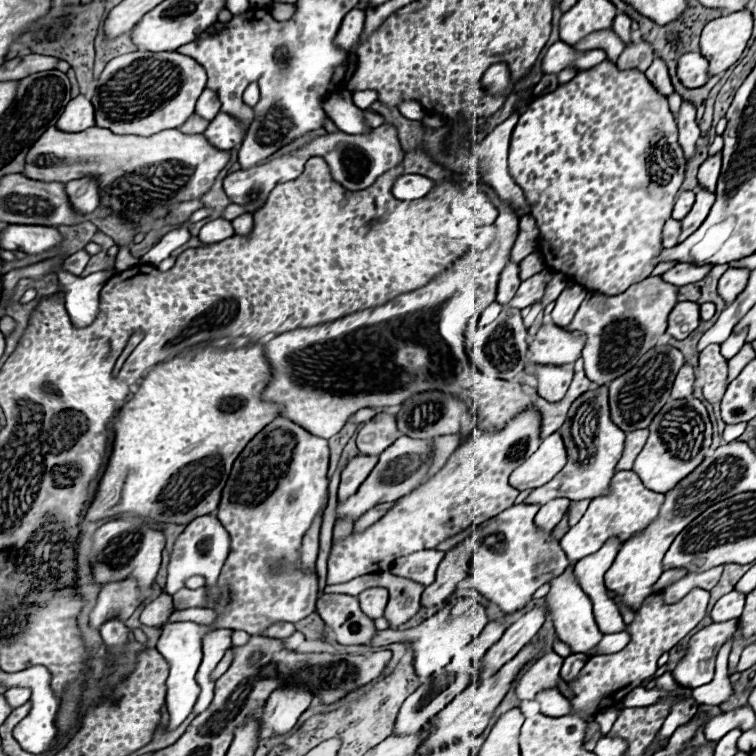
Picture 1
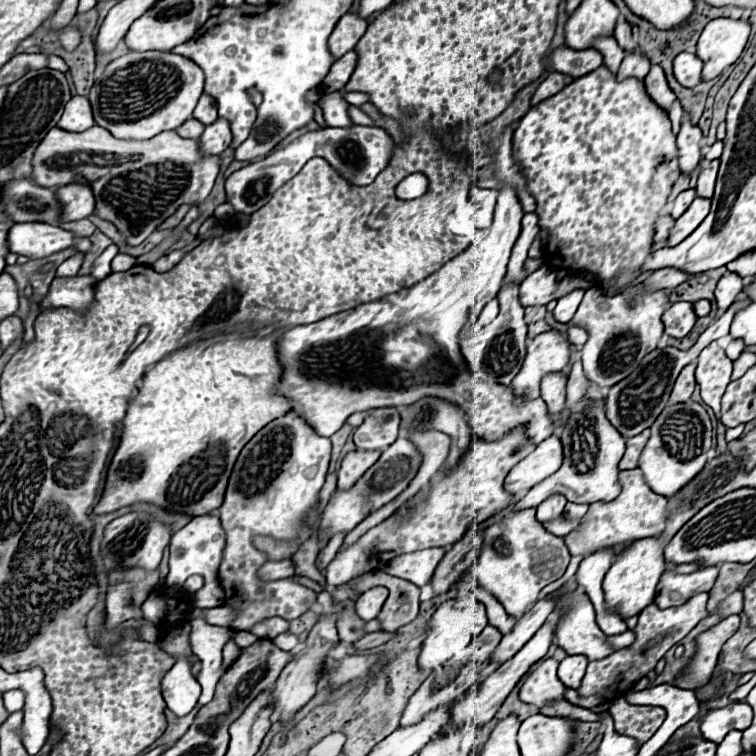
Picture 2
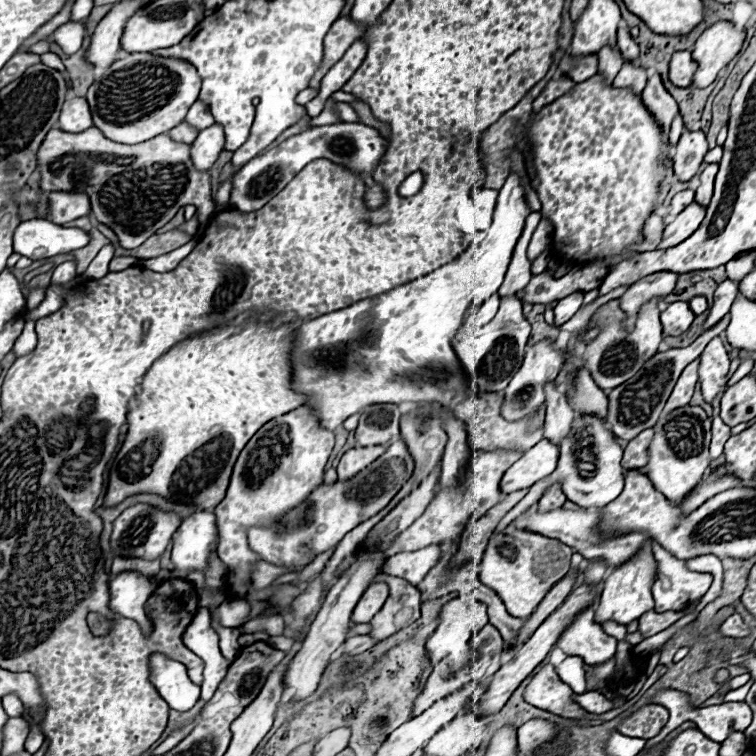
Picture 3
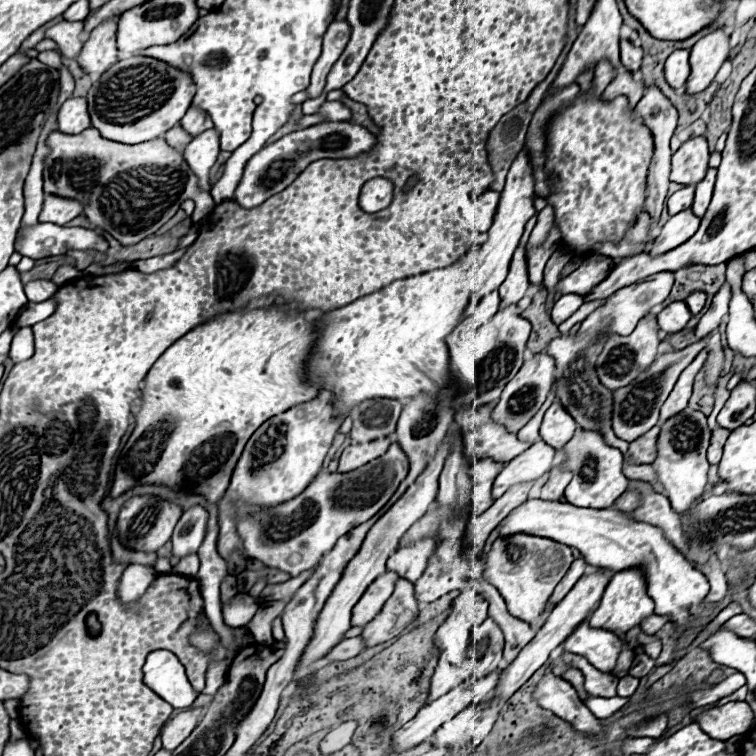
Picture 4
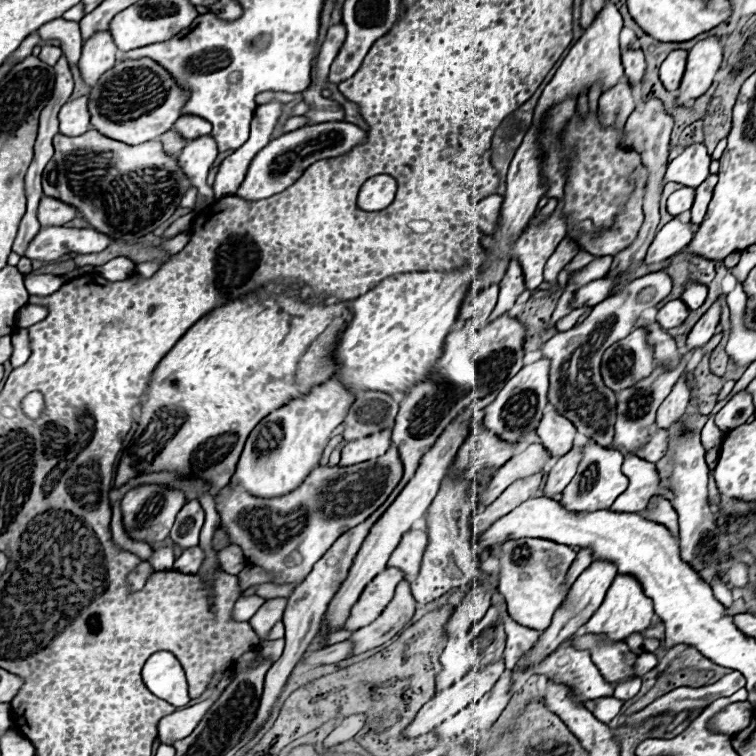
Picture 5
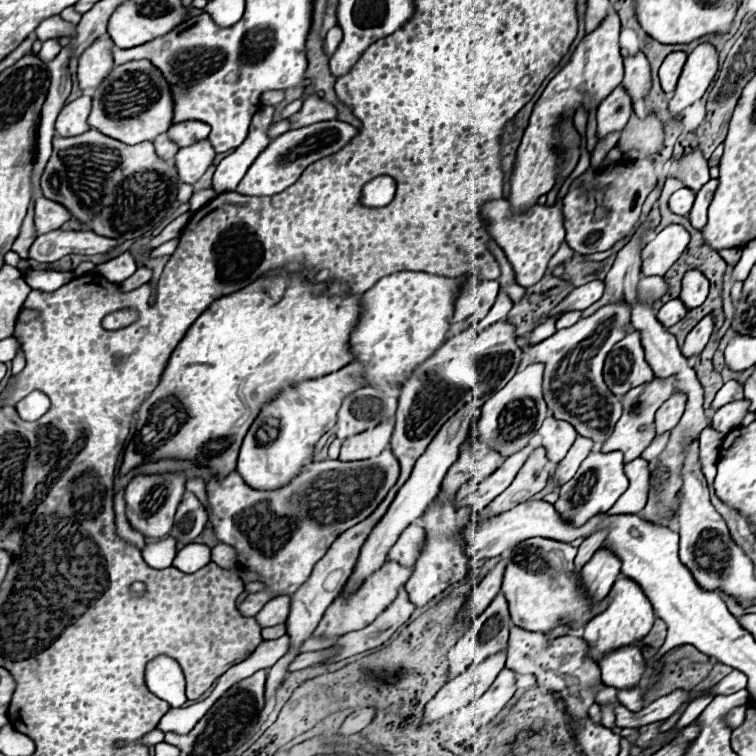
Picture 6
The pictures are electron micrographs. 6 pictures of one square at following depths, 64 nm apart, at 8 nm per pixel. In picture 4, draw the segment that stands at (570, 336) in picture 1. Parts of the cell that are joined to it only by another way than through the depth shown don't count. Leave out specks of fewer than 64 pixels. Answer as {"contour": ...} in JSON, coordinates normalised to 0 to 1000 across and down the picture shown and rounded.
{"contour":[[[722,463],[709,466],[698,479],[690,481],[685,495],[669,508],[669,513],[664,516],[664,524],[651,545],[651,553],[656,558],[667,561],[675,571],[685,571],[714,542],[722,524],[728,521],[728,513],[733,508],[733,489],[735,489],[735,476]]]}

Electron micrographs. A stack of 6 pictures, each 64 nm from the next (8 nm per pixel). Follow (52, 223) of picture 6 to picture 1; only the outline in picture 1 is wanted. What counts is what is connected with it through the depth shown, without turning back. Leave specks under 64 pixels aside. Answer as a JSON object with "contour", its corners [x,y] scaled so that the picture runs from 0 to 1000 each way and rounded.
{"contour":[[[111,233],[106,238],[90,241],[87,254],[90,254],[95,272],[106,283],[116,283],[116,280],[127,278],[127,272],[132,272],[132,243],[122,233]]]}

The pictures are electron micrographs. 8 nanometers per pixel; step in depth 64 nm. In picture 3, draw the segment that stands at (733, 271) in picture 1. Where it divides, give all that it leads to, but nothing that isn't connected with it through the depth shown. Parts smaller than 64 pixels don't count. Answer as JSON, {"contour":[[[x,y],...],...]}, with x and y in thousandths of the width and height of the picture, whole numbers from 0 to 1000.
{"contour":[[[963,368],[958,373],[952,373],[950,381],[947,381],[947,386],[944,386],[944,402],[939,407],[939,418],[937,418],[937,423],[934,423],[931,431],[942,434],[955,418],[960,418],[974,392],[976,392],[976,373],[963,370]]]}

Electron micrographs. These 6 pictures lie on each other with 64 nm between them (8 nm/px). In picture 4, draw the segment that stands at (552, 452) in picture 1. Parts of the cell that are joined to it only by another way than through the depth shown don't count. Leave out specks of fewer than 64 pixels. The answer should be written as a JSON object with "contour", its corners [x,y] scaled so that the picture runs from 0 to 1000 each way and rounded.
{"contour":[[[717,582],[704,587],[688,603],[683,603],[675,614],[669,614],[669,619],[661,624],[651,646],[653,659],[664,656],[672,646],[677,646],[677,640],[704,638],[725,627],[733,619],[733,603],[735,603],[735,595],[730,595],[730,590],[720,587]]]}

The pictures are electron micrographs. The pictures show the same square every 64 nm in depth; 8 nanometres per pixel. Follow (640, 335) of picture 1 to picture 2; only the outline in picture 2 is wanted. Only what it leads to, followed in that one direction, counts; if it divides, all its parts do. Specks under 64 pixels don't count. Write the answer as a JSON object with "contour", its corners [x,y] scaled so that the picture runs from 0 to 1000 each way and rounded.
{"contour":[[[852,376],[833,378],[815,392],[799,392],[796,384],[786,378],[775,384],[759,421],[751,429],[733,429],[733,434],[749,439],[754,431],[770,431],[778,439],[778,452],[770,460],[775,500],[804,513],[836,495],[847,484],[847,476],[868,460],[878,439],[876,415],[886,405],[884,392],[884,384],[854,384]]]}

